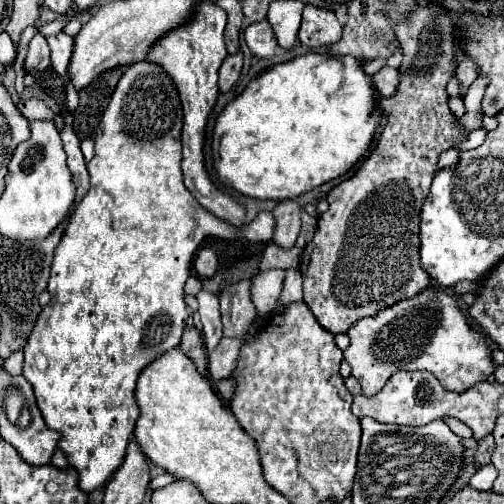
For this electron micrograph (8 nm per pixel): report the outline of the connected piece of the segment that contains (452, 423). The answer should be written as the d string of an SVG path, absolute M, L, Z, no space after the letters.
M445 417L445 423L447 423L447 425L449 425L449 429L451 429L455 435L459 435L461 439L469 439L469 437L471 437L471 429L467 429L467 425L465 425L465 423L461 423L459 419Z

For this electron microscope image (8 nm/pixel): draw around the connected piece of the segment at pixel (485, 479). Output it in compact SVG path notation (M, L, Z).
M487 465L487 467L481 467L473 477L471 477L471 487L479 489L479 491L491 491L493 489L493 483L495 483L495 477L497 477L497 471L493 465Z

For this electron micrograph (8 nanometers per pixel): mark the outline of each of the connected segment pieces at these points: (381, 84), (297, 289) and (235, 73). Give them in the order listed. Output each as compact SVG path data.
M385 65L383 69L379 69L373 75L373 85L381 97L391 97L391 93L395 93L395 89L399 85L399 71L395 67Z
M287 269L287 277L285 277L285 289L283 295L279 299L279 309L283 309L287 303L291 301L299 301L303 299L303 281L301 281L301 273L297 269Z
M241 51L235 53L235 55L227 55L221 69L219 69L219 89L221 93L227 93L233 83L239 79L239 73L241 73L241 67L243 67L243 55Z

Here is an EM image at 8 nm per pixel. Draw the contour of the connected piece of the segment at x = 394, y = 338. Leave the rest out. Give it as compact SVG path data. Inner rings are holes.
M425 287L419 295L403 299L375 317L357 321L351 331L351 345L343 357L351 365L351 375L361 383L367 397L375 395L395 371L429 371L449 391L465 391L485 381L495 371L491 347L481 333L469 327L459 301L445 289Z

